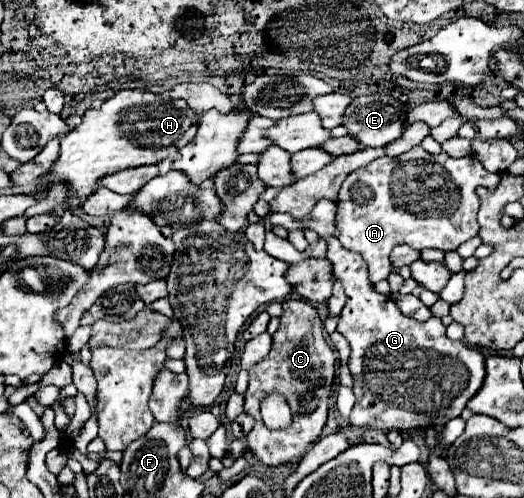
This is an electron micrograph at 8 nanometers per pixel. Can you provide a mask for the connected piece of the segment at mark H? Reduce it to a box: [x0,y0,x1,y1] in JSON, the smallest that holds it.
[38,89,198,209]

